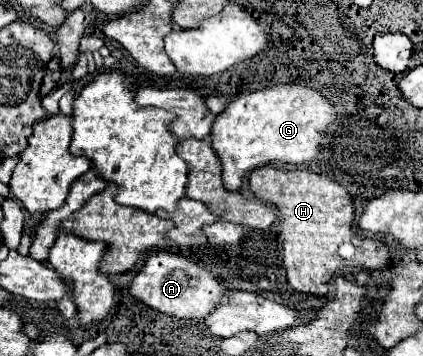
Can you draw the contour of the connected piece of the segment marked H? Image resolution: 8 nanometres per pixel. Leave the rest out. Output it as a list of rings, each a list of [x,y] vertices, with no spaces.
[[[259,167],[249,173],[249,189],[265,203],[271,203],[281,213],[281,229],[279,241],[283,245],[283,269],[287,275],[287,283],[293,291],[307,293],[307,295],[325,295],[327,285],[335,277],[355,275],[359,271],[375,271],[389,263],[389,251],[379,239],[359,239],[353,233],[353,207],[351,195],[333,179],[325,175],[317,175],[313,171],[281,171],[277,167]]]

